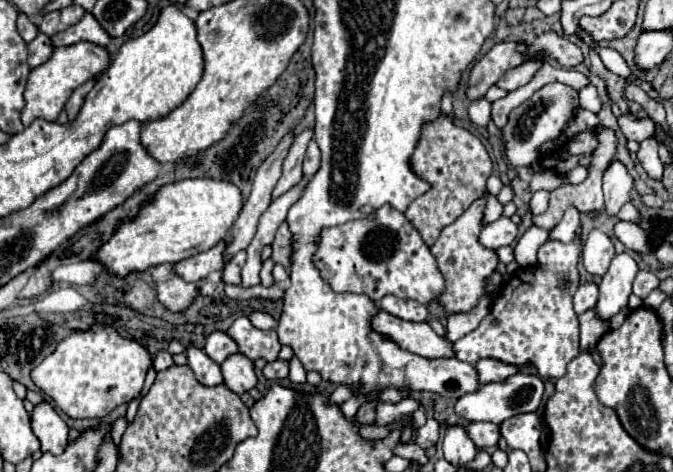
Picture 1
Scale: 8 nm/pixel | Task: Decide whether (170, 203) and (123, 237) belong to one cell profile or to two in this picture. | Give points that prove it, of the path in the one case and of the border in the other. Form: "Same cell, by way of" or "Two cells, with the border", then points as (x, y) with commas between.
Same cell, by way of (145, 226)

